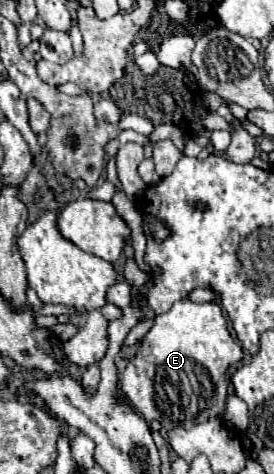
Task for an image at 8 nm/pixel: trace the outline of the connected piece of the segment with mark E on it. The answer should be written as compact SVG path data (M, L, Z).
M180 300L168 312L154 318L154 326L148 330L136 356L128 362L126 370L122 372L120 390L122 396L134 406L132 410L138 412L146 422L160 420L160 424L166 430L172 430L176 426L192 428L194 424L200 424L200 420L208 420L210 414L220 416L224 412L228 398L226 372L230 366L238 364L242 356L242 348L232 340L222 308L216 302L196 304L190 300Z

